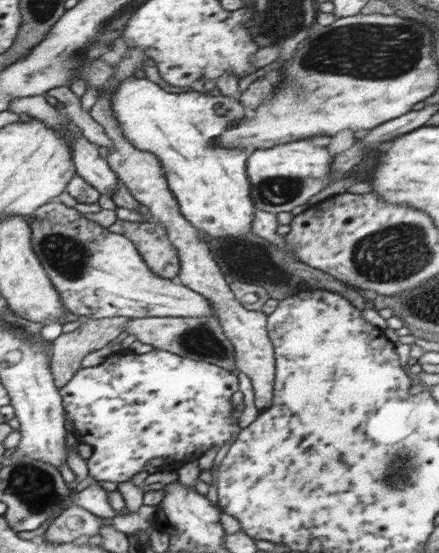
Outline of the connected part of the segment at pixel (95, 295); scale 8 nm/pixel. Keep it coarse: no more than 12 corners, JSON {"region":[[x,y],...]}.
{"region":[[76,209],[27,217],[34,254],[77,316],[216,316]]}

